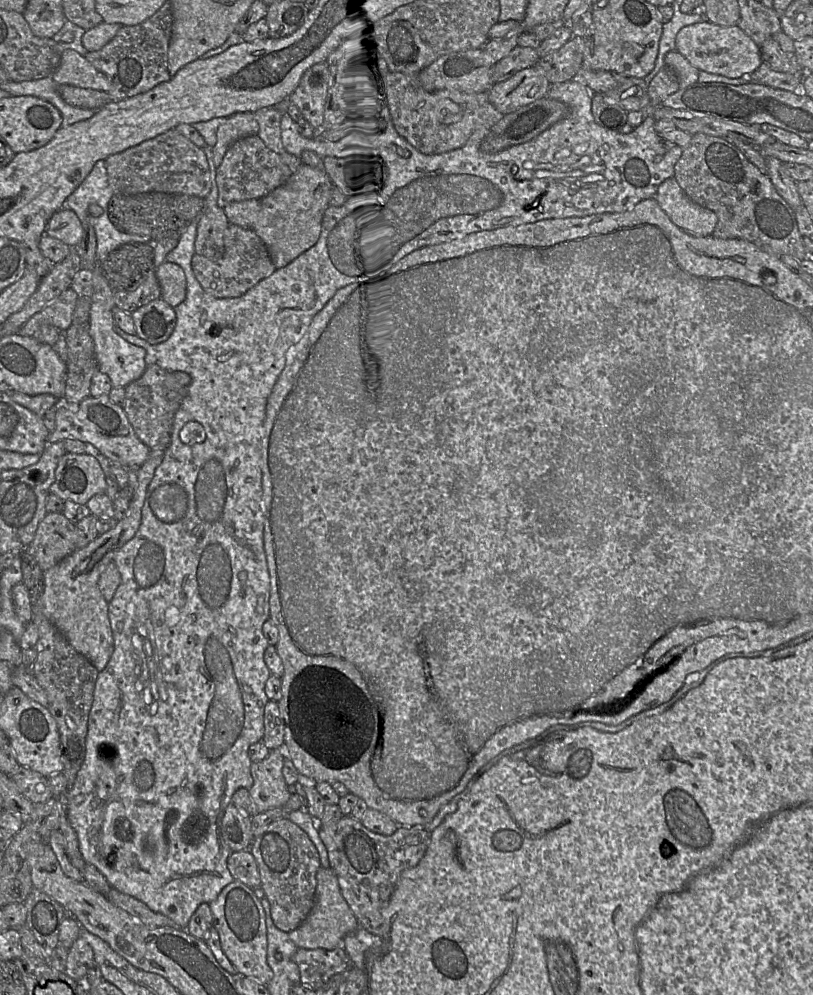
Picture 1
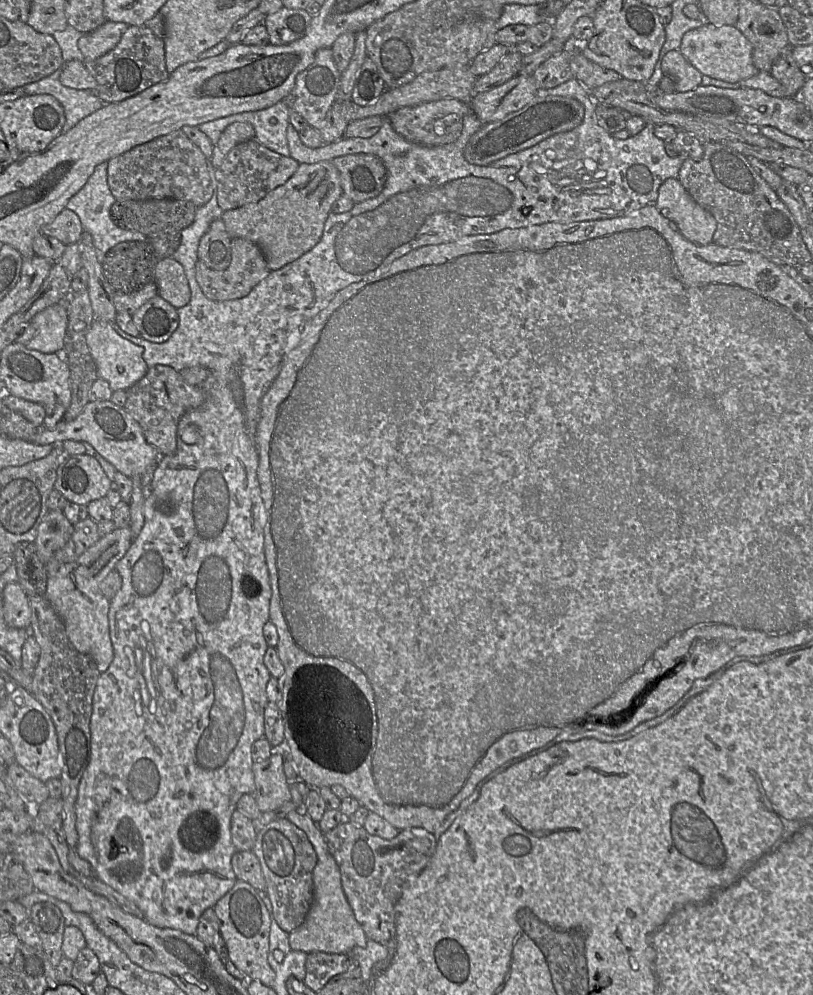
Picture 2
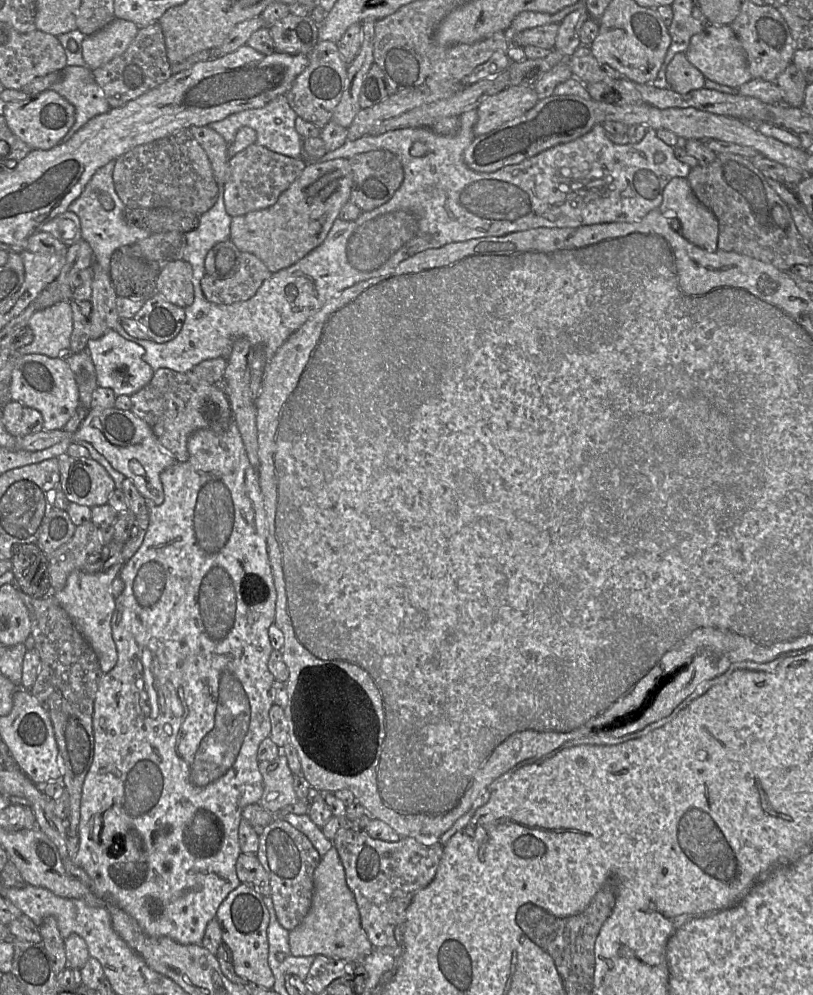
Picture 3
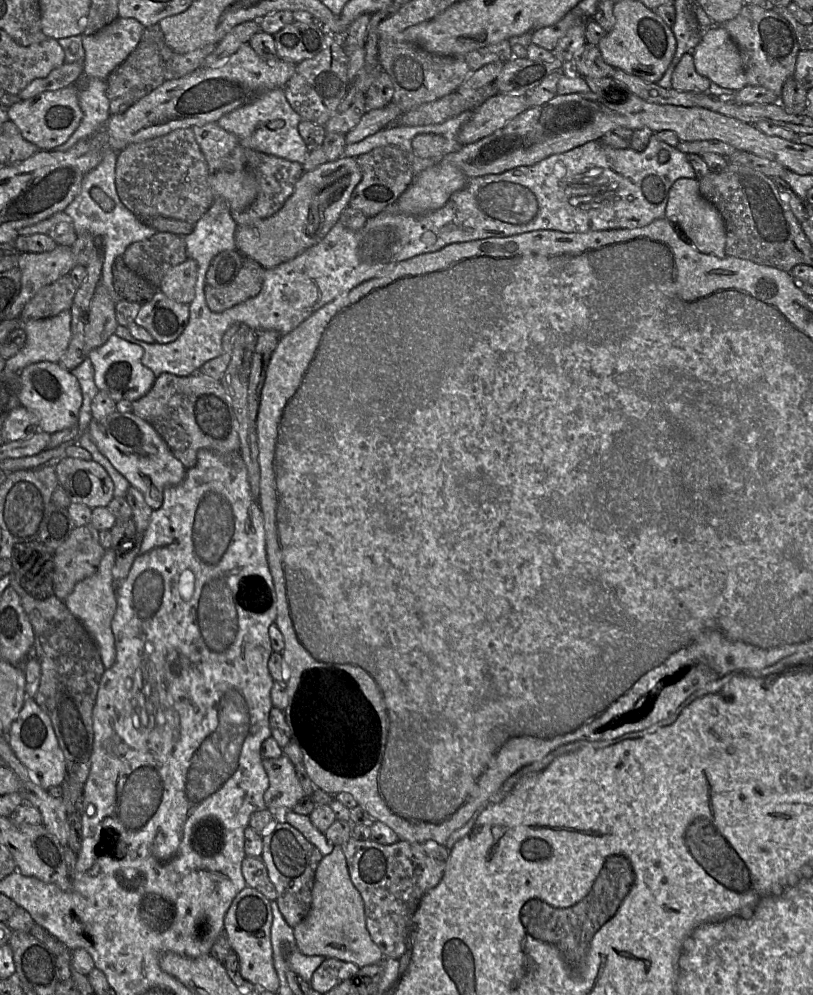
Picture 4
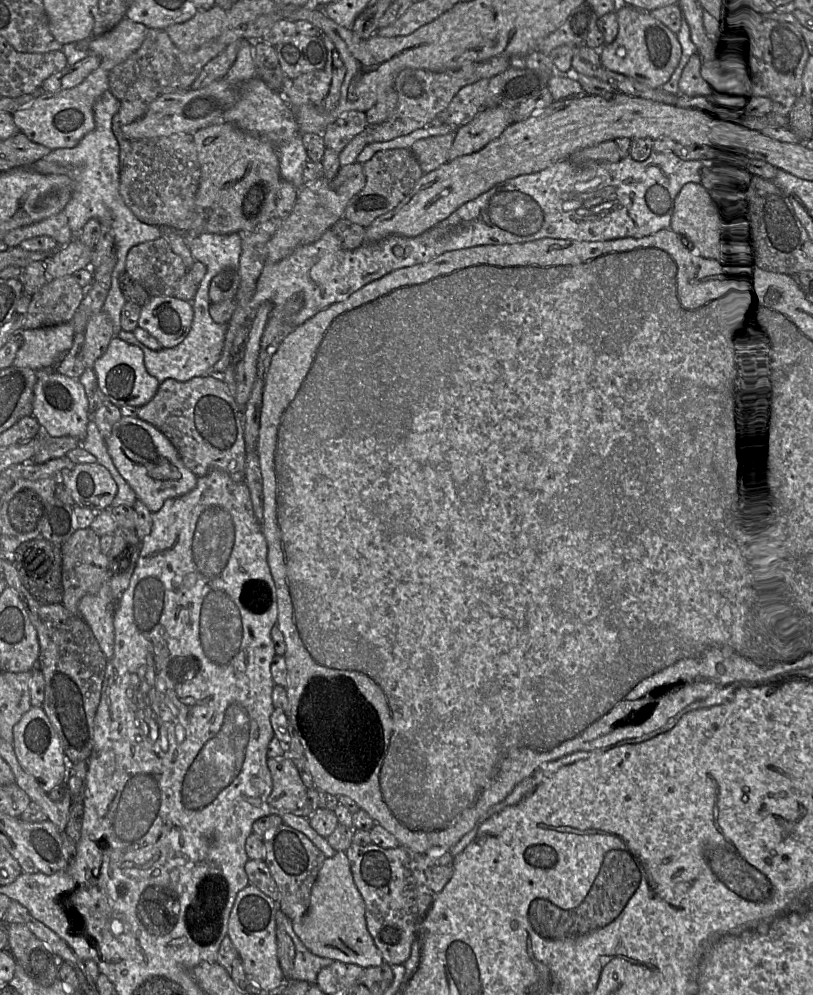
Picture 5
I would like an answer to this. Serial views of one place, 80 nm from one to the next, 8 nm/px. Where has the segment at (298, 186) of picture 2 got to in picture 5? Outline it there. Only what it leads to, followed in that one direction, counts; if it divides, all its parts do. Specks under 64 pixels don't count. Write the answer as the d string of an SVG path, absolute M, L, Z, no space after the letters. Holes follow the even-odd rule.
M357 161L340 167L333 179L323 176L297 188L292 212L280 223L265 245L265 263L276 263L291 254L297 247L317 241L325 231L343 217L348 202L365 186L365 182L362 163Z

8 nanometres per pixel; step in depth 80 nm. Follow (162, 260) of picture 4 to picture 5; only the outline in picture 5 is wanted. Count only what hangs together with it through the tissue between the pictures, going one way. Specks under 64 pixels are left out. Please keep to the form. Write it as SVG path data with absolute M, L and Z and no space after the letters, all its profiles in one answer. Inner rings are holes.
M163 236L131 247L125 272L150 295L174 296L176 286L187 272L183 260L175 254Z

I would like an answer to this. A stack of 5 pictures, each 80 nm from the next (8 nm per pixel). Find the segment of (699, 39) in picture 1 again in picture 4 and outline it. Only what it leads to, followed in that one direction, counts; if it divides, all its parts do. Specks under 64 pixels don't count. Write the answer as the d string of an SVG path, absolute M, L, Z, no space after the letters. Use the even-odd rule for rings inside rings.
M721 25L703 30L699 43L692 51L696 71L711 82L734 91L748 85L739 49L728 31Z

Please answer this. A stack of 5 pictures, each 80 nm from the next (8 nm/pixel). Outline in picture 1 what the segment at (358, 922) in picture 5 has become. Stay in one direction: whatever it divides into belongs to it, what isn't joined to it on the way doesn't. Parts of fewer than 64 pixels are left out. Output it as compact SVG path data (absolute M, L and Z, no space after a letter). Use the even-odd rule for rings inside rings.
M320 866L316 873L316 889L312 909L300 926L288 932L289 939L298 948L332 950L342 947L343 938L358 927L356 917L341 894L336 874L330 867Z

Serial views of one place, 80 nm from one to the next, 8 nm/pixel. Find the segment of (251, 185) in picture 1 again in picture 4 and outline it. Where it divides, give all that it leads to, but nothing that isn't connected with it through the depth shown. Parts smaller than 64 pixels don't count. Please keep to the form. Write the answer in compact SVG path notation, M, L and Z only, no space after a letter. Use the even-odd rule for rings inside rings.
M250 148L245 149L246 163L257 181L257 197L253 204L241 211L230 209L230 215L238 225L258 222L277 213L294 191L296 182L304 173L302 164L269 155Z

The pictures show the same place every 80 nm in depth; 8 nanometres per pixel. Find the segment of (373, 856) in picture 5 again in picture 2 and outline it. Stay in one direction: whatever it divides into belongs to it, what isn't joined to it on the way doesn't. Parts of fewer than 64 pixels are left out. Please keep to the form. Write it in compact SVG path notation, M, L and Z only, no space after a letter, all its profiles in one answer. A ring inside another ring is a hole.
M344 820L324 833L328 851L341 873L345 896L368 939L387 947L392 936L394 907L403 890L428 865L437 838L426 831L402 830L392 839L369 834L363 826Z

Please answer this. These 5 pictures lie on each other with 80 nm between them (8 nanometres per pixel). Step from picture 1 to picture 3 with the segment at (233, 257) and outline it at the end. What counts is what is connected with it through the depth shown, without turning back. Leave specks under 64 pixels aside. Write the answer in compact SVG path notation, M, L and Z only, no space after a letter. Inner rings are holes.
M241 252L238 269L232 276L216 279L205 274L201 279L201 289L205 298L213 304L234 304L252 298L270 275L271 272L258 257Z

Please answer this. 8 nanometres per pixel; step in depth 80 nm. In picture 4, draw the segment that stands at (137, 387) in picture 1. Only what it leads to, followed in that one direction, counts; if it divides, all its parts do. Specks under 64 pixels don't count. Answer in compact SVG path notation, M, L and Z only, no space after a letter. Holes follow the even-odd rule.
M163 373L150 391L132 402L133 414L149 423L185 469L197 463L197 452L207 449L220 455L240 450L239 424L230 397L219 380L199 373L180 377Z

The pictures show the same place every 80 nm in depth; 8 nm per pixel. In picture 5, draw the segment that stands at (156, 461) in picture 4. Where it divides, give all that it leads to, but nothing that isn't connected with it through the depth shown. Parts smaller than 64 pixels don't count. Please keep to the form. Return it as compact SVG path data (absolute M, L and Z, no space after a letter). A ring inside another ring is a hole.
M122 416L105 444L118 472L151 513L158 512L167 499L183 496L196 487L198 477L185 467L172 443L139 418Z

